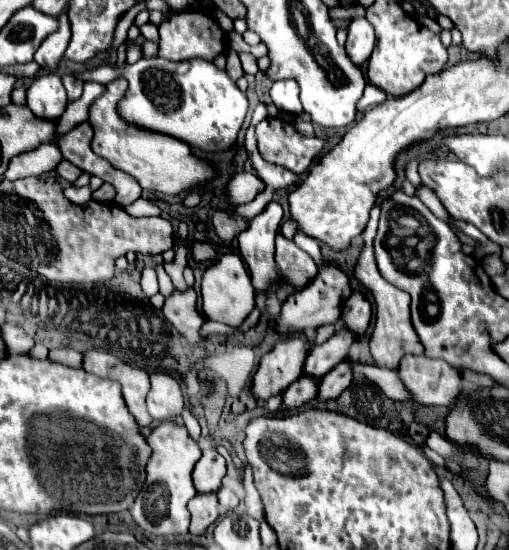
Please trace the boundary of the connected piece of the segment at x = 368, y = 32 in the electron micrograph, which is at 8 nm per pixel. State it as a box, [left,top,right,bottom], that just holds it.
[346,18,376,68]

